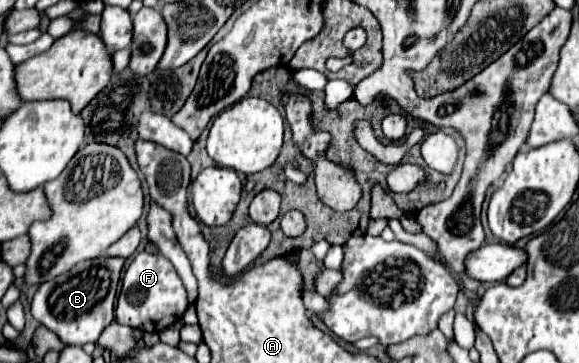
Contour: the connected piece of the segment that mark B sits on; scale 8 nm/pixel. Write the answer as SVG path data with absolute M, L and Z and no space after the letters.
M98 256L96 260L86 260L58 276L56 280L44 282L30 304L32 316L52 330L64 344L84 346L86 342L98 342L102 330L114 320L114 300L120 280L120 270L124 258Z

